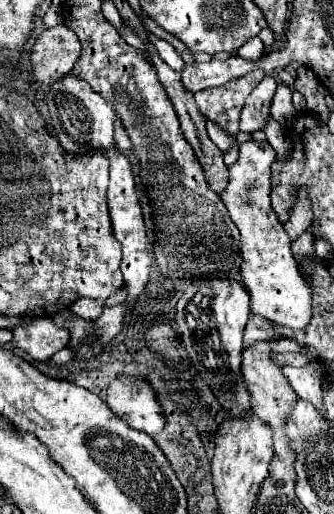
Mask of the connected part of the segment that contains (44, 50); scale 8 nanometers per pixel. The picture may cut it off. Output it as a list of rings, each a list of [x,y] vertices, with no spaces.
[[[63,24],[45,30],[29,54],[35,80],[43,88],[51,88],[57,80],[71,72],[79,54],[81,44],[73,30]]]

